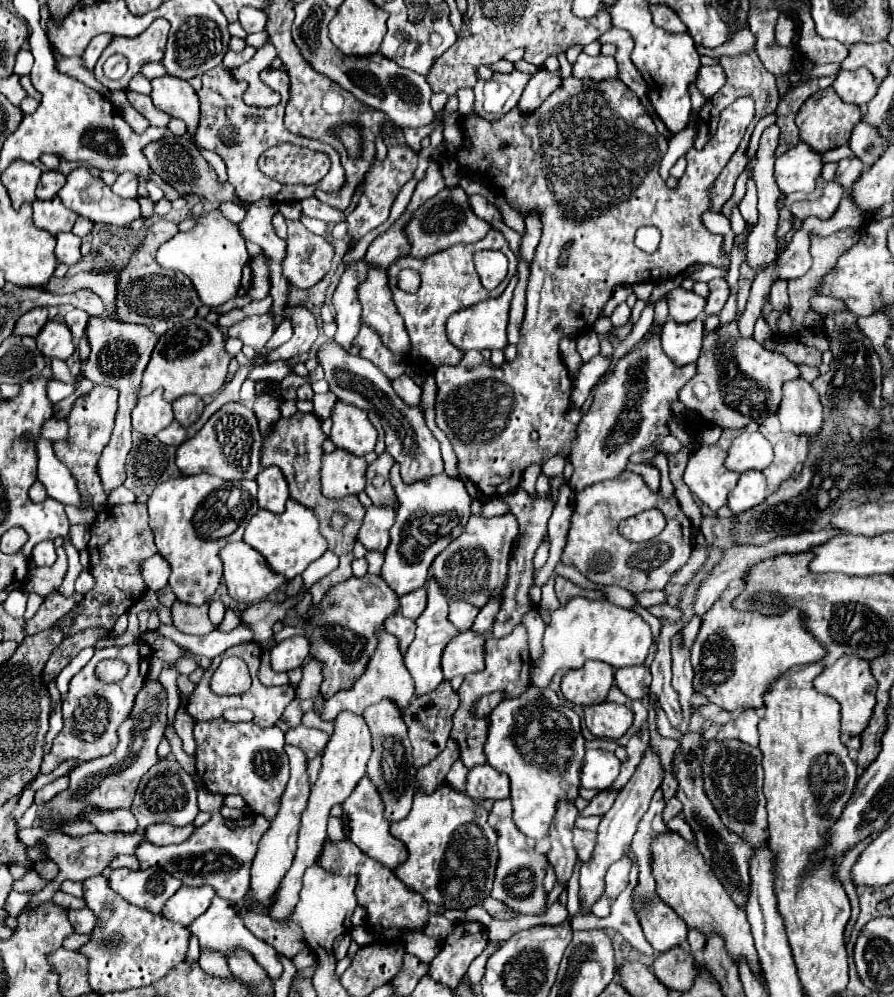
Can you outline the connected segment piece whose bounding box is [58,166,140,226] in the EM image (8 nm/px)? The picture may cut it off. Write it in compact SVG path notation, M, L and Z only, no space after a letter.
M80 166L80 168L76 168L74 172L68 174L66 184L60 190L58 198L62 200L62 204L66 208L70 208L78 216L84 216L84 218L88 218L88 220L92 220L94 224L100 224L100 226L106 226L106 224L110 224L110 226L126 226L132 220L140 218L138 200L124 200L124 198L116 196L100 178L90 176L90 172L84 166Z

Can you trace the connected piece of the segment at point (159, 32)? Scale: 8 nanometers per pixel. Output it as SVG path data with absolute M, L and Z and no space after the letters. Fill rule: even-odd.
M158 18L150 24L146 32L142 32L136 38L120 38L116 36L112 44L102 52L94 67L94 75L108 90L128 90L128 82L140 74L144 64L160 62L164 56L166 36L168 36L170 24L164 18ZM113 54L124 54L128 58L128 74L120 80L108 80L104 78L103 65L107 58Z

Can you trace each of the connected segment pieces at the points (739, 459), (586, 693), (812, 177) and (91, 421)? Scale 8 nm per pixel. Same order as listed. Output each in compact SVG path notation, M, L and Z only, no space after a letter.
M744 432L734 438L728 448L728 456L724 466L732 472L748 472L748 470L764 470L772 462L772 444L760 432Z
M588 662L584 668L568 670L562 678L562 694L566 700L590 706L606 700L610 686L614 684L614 668L604 662Z
M800 142L776 160L774 178L782 192L812 192L822 174L822 154Z
M94 386L90 390L90 394L80 396L72 404L70 416L66 418L66 422L70 426L68 444L54 444L54 452L56 452L58 460L64 462L70 468L72 476L80 482L82 494L86 498L90 498L90 502L92 502L90 508L94 508L94 510L100 510L100 506L104 508L104 504L106 504L106 500L104 500L106 496L102 492L102 484L100 484L100 478L98 478L98 472L96 472L96 464L98 464L98 458L100 458L104 446L110 440L116 410L118 410L116 388L112 388L112 386Z

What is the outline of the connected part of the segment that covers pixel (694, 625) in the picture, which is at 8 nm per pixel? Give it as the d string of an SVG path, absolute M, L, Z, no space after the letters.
M694 616L690 622L680 631L682 636L682 645L685 648L690 648L693 644L701 626L701 617Z

